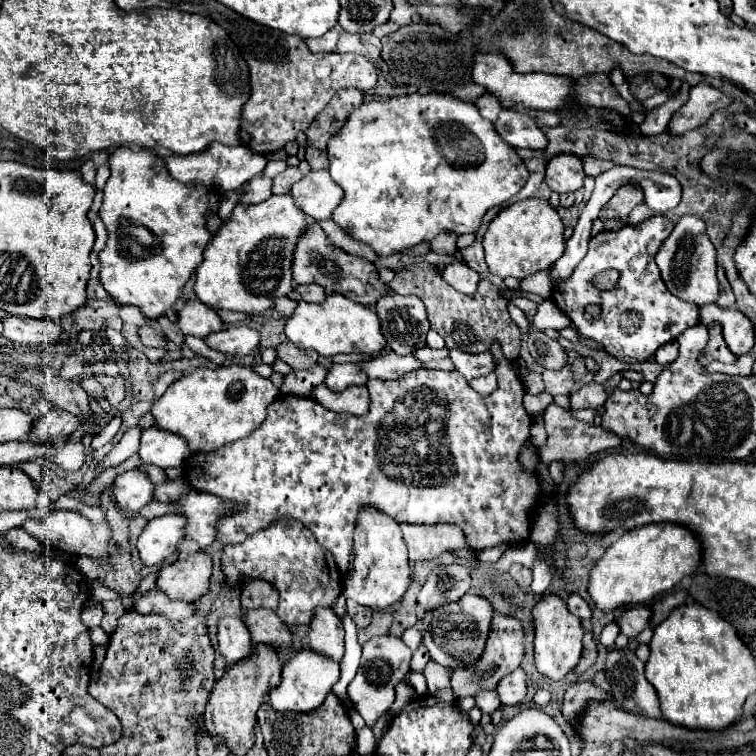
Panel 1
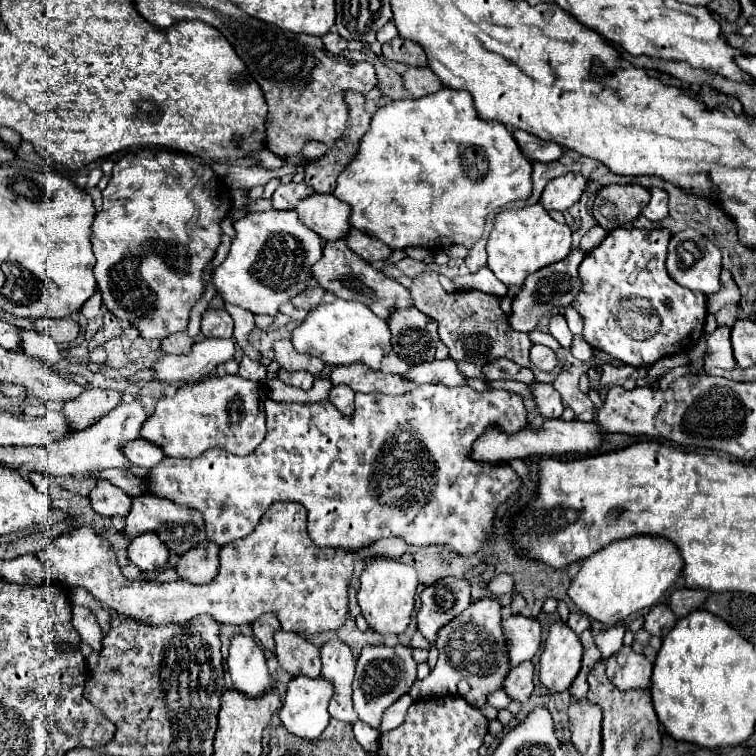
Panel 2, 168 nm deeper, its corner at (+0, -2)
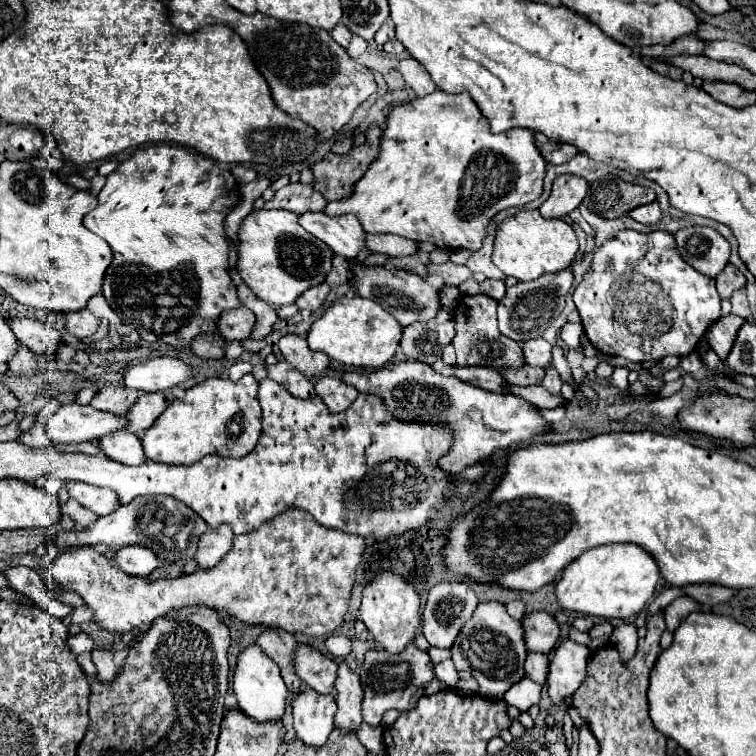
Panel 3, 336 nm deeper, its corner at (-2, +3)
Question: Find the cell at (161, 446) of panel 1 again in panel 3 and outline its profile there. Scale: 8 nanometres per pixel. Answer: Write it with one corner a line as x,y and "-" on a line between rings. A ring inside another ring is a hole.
116,432
116,434
104,436
100,440
100,448
108,458
130,466
138,466
140,462
148,460
144,458
144,448
140,444
140,438
130,432

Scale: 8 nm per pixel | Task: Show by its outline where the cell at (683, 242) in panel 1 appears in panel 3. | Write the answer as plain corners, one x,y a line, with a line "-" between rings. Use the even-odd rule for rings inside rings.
688,226
674,234
680,256
696,272
716,278
728,264
730,244
714,230
706,226

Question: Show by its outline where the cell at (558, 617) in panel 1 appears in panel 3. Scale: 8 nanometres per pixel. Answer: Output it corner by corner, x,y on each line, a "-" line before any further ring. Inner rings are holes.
570,638
558,644
558,648
554,650
554,658
550,660
550,672
546,680
548,694
554,702
564,702
564,698
574,694
584,682
588,656
588,646
576,644

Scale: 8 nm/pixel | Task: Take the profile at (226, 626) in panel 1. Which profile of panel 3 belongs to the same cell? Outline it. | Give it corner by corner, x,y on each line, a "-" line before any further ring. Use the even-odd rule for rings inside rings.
250,644
246,646
238,660
236,660
236,670
234,670
234,680
232,680
232,690
238,696
238,706
244,714
258,722
268,722
268,720
280,720
284,714
286,698
288,698
288,688
280,676
278,666
256,646

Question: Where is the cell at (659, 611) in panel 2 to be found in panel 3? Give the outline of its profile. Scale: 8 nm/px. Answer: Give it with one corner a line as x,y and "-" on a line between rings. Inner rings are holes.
680,596
680,598
674,600
672,604
668,604
666,610
664,610
666,628
668,628
670,632
674,632
674,630
680,626
680,622
682,622
690,612
696,612
696,610
700,610
700,608
698,608
698,604
696,604
692,598

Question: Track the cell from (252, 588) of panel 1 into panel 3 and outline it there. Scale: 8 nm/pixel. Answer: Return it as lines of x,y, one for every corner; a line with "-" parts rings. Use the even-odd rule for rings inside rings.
266,628
258,636
256,644
264,650
266,656
270,656
280,666
280,672
282,672
286,686
292,692
300,692
302,684
292,668
292,652
296,648
296,638
290,632
286,632
284,628

